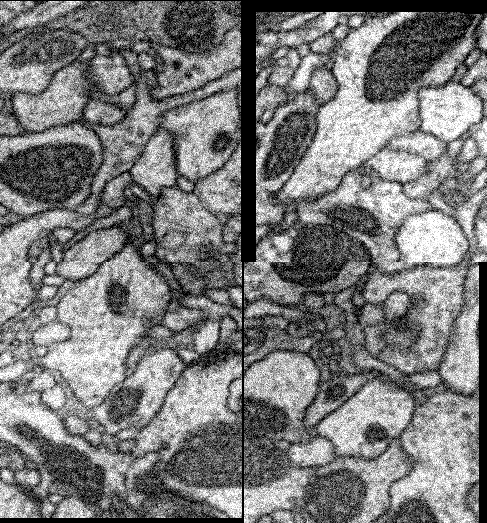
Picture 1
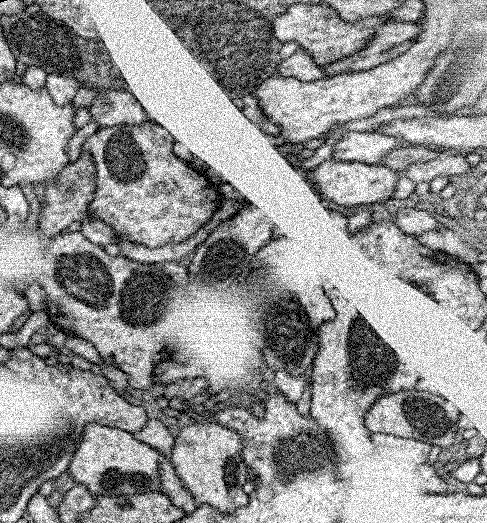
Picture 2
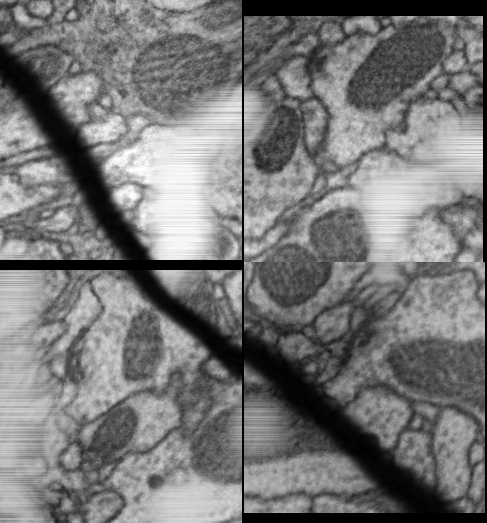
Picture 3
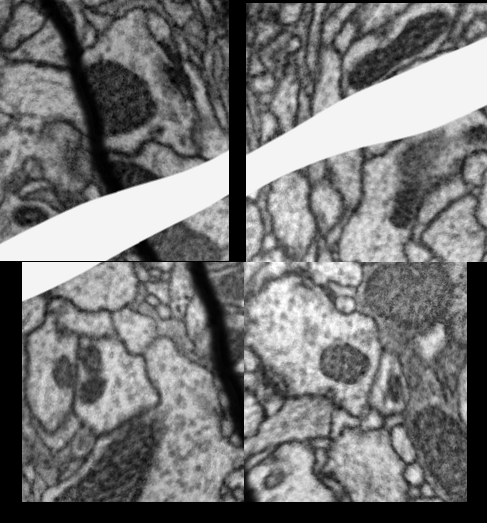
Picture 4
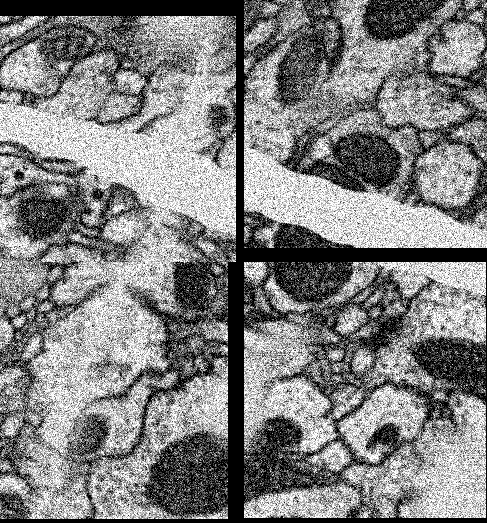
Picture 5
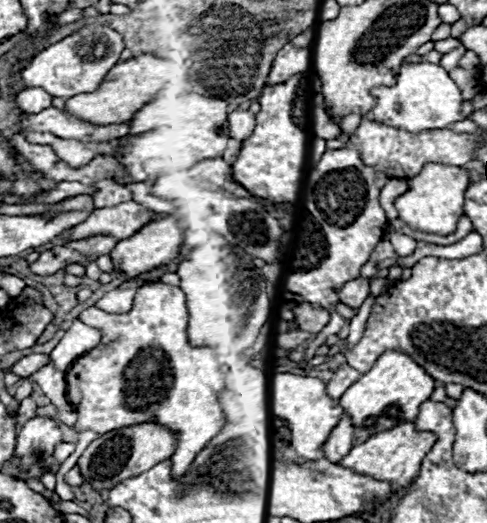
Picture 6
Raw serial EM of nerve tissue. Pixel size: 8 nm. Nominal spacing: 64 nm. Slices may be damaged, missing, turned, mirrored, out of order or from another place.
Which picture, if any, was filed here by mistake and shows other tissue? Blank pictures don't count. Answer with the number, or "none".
none

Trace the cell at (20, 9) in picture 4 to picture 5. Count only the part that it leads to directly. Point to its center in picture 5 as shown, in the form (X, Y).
(75, 506)

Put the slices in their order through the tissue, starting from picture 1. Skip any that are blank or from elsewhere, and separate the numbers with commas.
1, 5, 3, 6, 2, 4

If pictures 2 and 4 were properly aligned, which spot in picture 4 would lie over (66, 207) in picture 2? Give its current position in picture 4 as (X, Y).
(296, 413)

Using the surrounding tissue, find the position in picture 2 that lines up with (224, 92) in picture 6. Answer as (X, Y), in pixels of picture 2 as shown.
(246, 79)

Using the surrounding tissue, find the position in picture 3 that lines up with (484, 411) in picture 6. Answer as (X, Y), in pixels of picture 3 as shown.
(467, 440)

